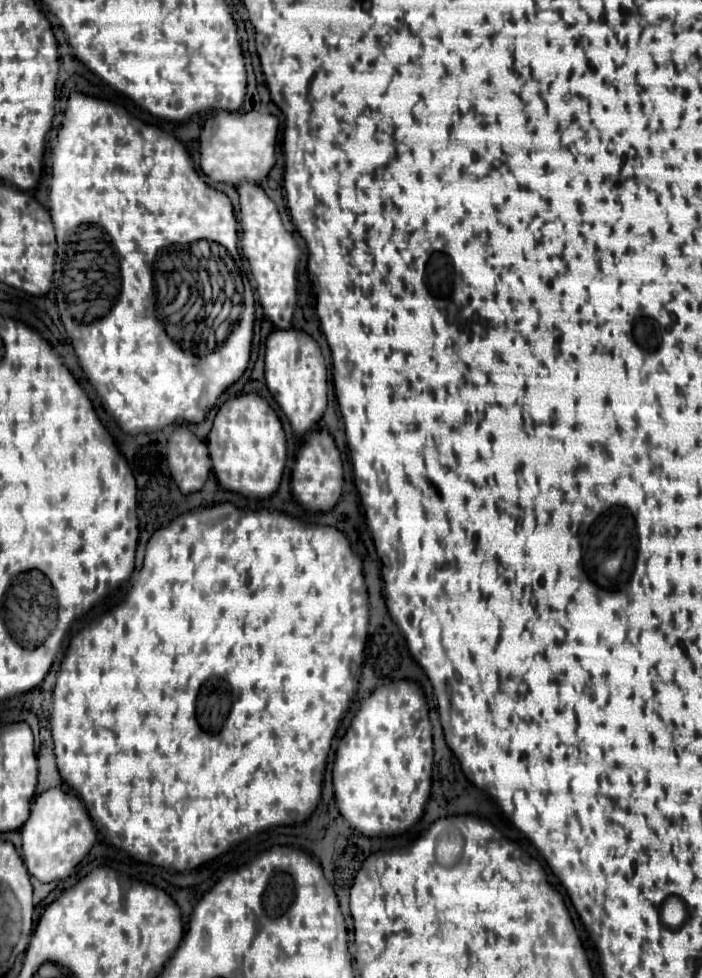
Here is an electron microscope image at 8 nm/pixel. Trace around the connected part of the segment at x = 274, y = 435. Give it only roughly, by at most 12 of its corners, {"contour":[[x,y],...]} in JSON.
{"contour":[[261,395],[227,399],[207,447],[221,487],[277,491],[285,431]]}

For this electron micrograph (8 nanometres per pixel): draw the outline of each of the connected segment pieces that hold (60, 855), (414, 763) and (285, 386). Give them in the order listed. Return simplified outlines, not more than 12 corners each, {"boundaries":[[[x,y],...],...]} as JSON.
{"boundaries":[[[51,787],[21,827],[29,873],[71,875],[97,841],[77,795]],[[421,687],[371,691],[339,741],[337,807],[363,835],[407,831],[431,796]],[[273,329],[265,383],[299,437],[327,407],[321,347]]]}

